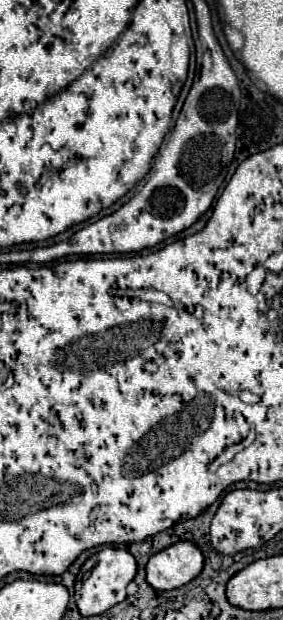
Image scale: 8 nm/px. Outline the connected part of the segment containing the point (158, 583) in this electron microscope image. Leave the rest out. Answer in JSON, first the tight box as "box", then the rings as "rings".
{"box":[147,541,205,591],"rings":[[[179,541],[153,555],[147,563],[147,583],[157,591],[177,589],[193,581],[203,569],[205,557],[191,541]]]}

